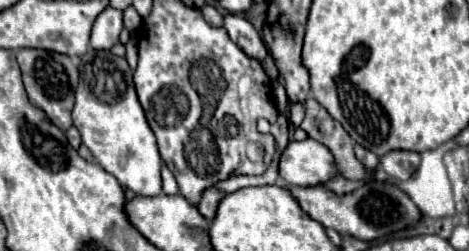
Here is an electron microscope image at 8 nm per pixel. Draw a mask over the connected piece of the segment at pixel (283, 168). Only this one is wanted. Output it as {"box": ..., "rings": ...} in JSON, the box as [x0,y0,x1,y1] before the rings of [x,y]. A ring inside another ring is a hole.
{"box":[278,138,334,186],"rings":[[[306,138],[302,142],[288,142],[288,146],[282,150],[280,162],[278,162],[278,176],[284,184],[290,186],[316,186],[316,184],[324,184],[330,176],[334,176],[334,158],[330,154],[330,150],[326,150],[326,146],[322,146],[320,142],[314,142],[312,138]]]}

